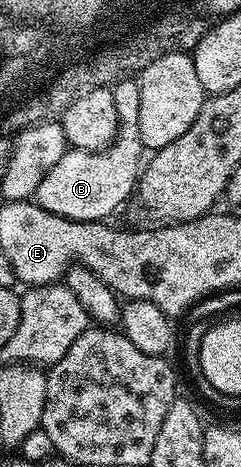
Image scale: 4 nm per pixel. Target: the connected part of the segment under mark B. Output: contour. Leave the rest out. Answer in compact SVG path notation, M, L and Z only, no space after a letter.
M138 79L120 80L112 87L118 114L118 135L103 151L67 149L64 157L44 173L36 202L48 213L81 223L109 220L110 214L135 194L144 166L144 148L140 139L140 89Z

